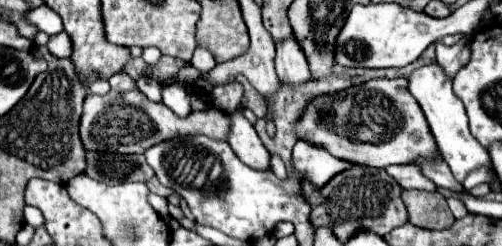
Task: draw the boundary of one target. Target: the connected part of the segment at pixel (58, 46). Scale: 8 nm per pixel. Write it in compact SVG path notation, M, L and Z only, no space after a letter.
M60 31L58 35L50 35L46 47L56 55L56 57L70 57L72 53L72 41L68 35L64 35L64 31Z

